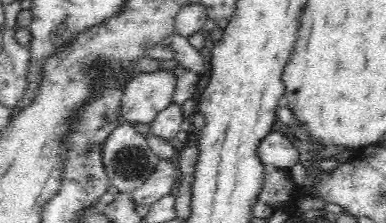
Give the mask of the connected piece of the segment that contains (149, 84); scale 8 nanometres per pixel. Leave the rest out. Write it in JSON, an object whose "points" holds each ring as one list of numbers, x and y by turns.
{"points":[[160,68,132,77,122,94,122,118,131,125,152,123,160,111,171,105,176,82,172,69]]}

